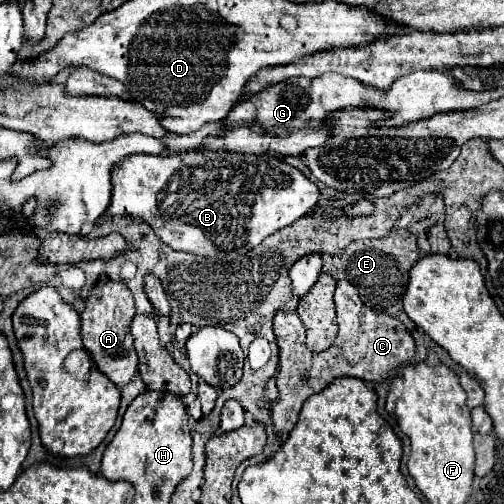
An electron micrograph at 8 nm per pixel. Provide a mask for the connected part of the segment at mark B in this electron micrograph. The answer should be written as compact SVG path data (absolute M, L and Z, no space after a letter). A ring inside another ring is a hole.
M183 151L183 155L171 153L171 155L159 155L159 157L155 157L155 155L131 155L131 157L125 157L119 165L113 167L111 185L113 185L111 201L109 201L107 211L105 211L107 217L123 215L123 217L133 217L133 219L143 219L145 223L151 225L155 235L165 245L169 245L171 249L185 251L185 253L195 253L195 255L201 255L201 257L219 257L219 259L225 259L225 261L231 261L231 259L237 259L237 257L249 253L265 237L273 235L275 231L279 231L279 229L283 229L283 227L287 227L291 223L295 223L297 219L307 215L319 203L319 187L313 181L309 181L299 169L287 165L283 159L277 159L275 155L269 155L269 153L267 155L245 155L245 153L227 153L227 151L203 151L203 153Z

